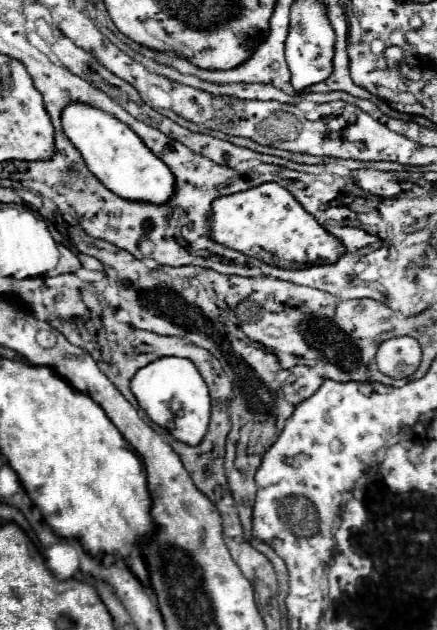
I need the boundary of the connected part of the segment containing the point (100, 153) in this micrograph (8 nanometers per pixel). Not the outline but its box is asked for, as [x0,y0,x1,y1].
[62,103,174,205]

